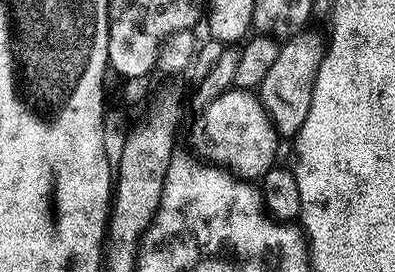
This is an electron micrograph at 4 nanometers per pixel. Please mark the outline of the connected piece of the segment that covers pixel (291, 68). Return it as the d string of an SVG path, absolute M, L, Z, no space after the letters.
M297 33L281 46L274 66L266 72L266 77L262 77L258 88L260 105L280 137L297 135L302 129L302 121L306 121L306 113L310 111L312 86L324 59L326 43L323 38L308 34Z

